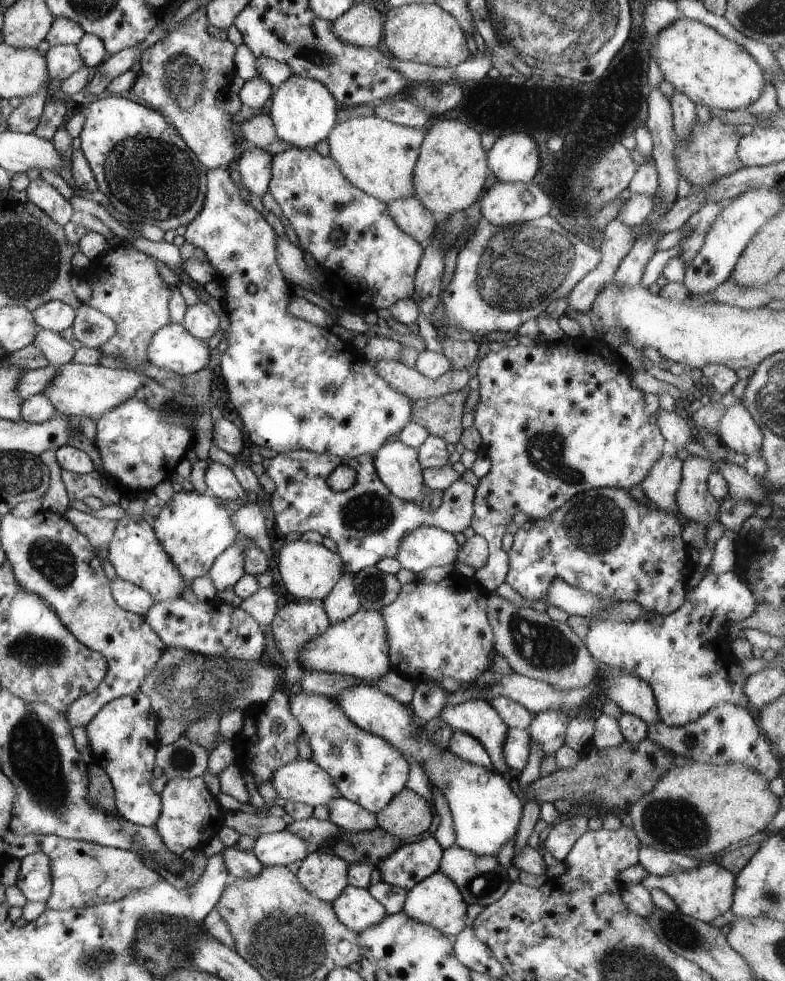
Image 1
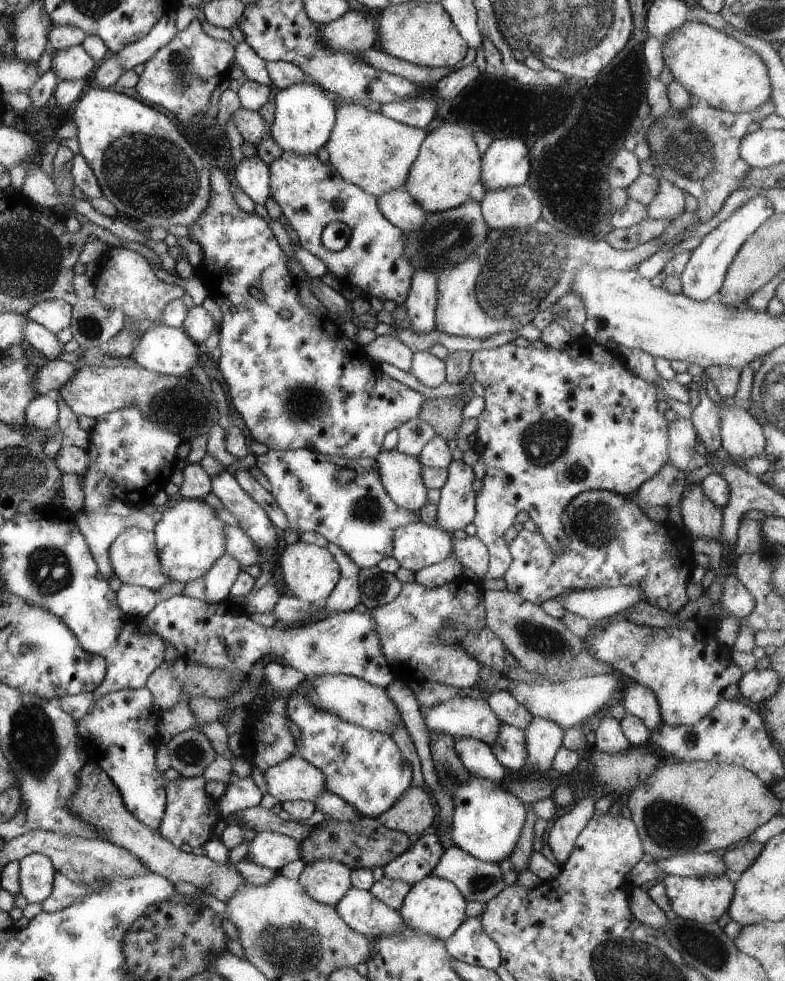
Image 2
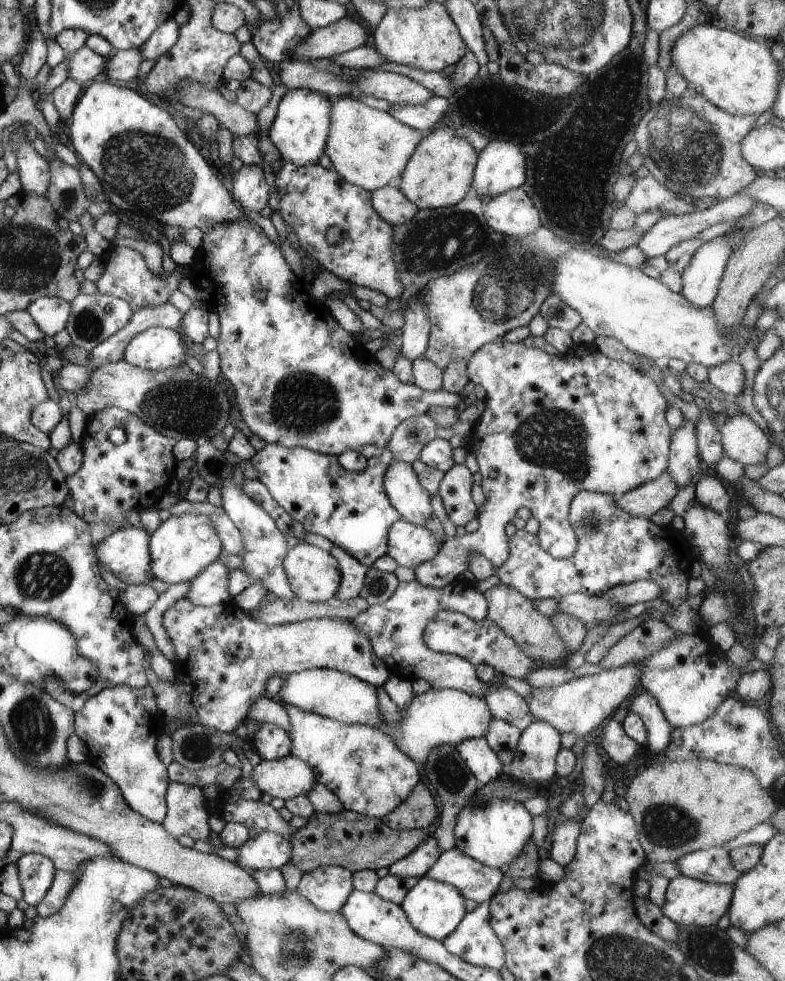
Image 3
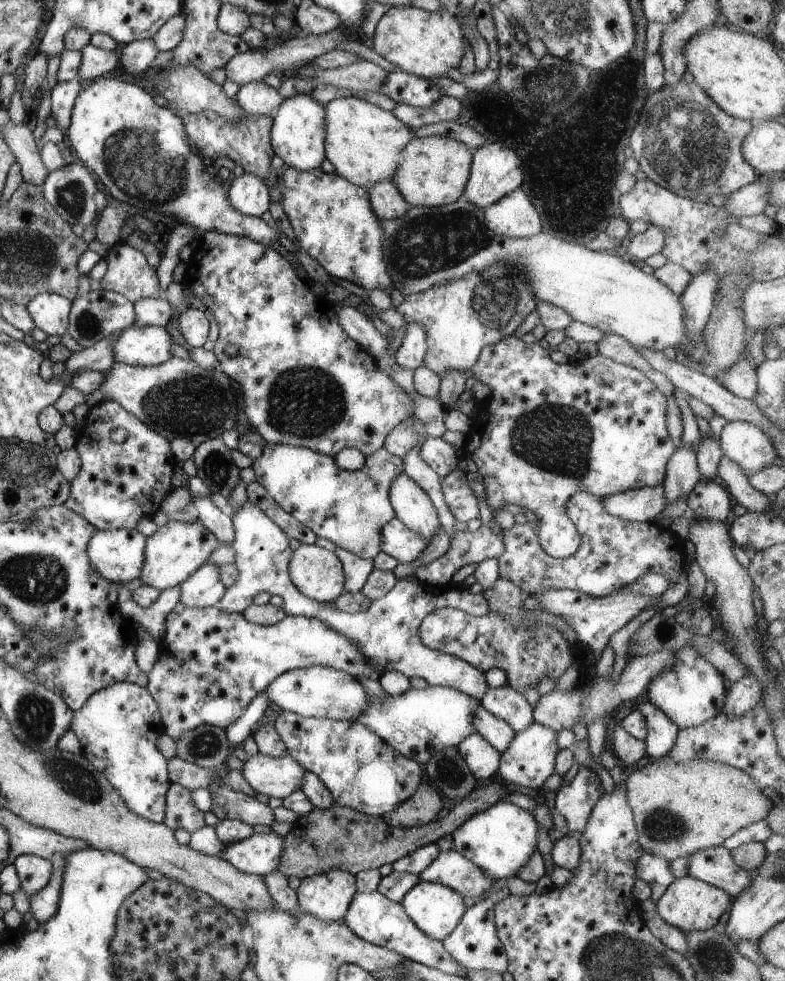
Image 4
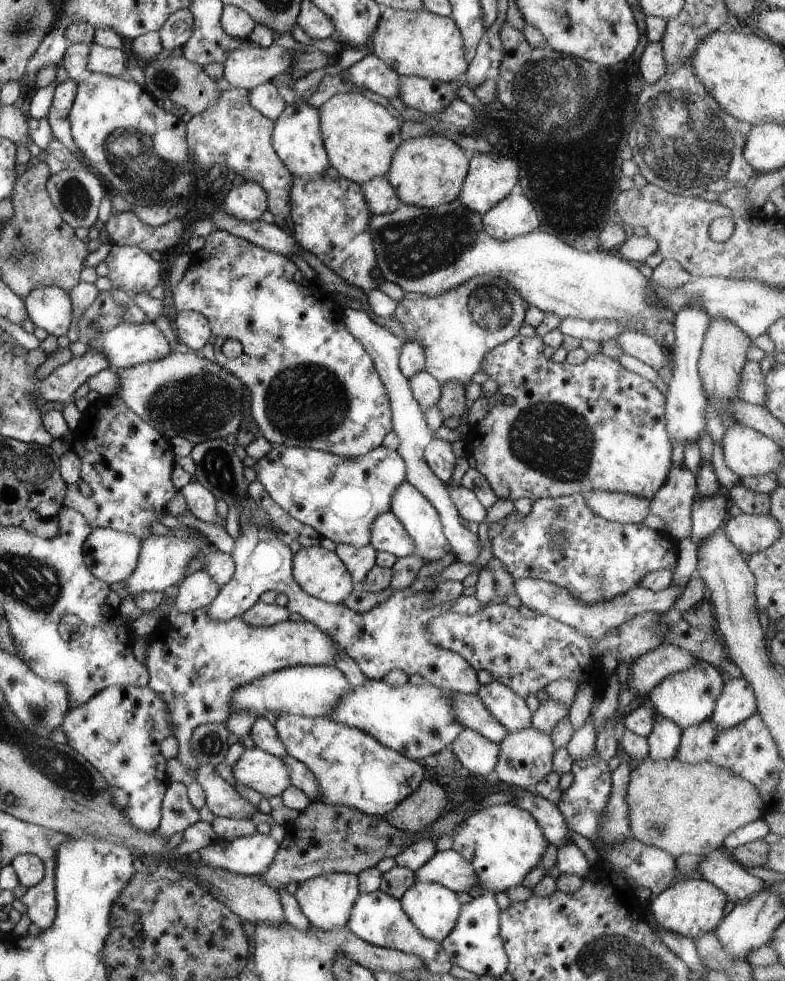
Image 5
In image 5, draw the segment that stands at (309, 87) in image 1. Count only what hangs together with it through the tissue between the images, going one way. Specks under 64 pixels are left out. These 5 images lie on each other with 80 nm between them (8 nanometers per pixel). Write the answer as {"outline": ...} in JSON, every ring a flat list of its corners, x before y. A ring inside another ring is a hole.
{"outline":[[308,101,285,106,274,121,271,143,282,164,293,176,315,177,326,174,325,170,330,164,321,135,319,110,312,107]]}

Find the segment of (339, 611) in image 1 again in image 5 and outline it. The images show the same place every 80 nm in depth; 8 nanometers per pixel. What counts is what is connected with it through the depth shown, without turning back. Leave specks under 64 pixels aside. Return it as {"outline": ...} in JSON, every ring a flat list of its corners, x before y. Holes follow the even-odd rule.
{"outline":[[336,545,334,552,349,570,352,580,358,584,361,584,368,571,376,565,377,550,372,545,361,549,350,545]]}

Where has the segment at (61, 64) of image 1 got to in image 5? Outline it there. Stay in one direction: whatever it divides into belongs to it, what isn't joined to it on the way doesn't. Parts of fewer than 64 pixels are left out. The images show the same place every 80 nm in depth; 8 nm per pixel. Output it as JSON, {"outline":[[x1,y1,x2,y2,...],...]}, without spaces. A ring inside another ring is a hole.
{"outline":[[94,44,87,54,87,70,90,73,132,80,128,71,128,55,124,49,104,48]]}

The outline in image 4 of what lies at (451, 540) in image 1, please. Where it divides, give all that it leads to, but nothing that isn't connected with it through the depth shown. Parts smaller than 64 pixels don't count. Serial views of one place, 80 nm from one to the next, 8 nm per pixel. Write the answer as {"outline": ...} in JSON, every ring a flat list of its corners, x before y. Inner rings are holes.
{"outline":[[394,517,381,528,381,551,399,563,413,563,427,549,428,543]]}

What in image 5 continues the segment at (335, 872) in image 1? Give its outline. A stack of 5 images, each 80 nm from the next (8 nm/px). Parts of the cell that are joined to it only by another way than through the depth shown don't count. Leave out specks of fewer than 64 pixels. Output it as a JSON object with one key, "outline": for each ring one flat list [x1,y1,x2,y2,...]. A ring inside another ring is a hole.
{"outline":[[324,873,299,883,294,896,302,909,302,914,312,925,321,929,333,929,347,926,353,904,360,893,357,875]]}

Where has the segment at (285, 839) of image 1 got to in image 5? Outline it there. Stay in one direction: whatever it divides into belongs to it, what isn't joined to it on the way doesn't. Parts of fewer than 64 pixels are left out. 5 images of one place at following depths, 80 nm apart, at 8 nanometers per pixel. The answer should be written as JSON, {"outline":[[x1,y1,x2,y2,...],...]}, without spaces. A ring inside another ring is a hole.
{"outline":[[256,832,228,842,216,838,211,845,188,856,197,863,216,865,242,876,261,877,274,862,279,848,280,843,270,834]]}

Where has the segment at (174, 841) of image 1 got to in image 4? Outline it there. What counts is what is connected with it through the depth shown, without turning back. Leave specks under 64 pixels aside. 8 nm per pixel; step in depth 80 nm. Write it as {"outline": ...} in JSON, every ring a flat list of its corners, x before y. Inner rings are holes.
{"outline":[[171,783,165,794,165,817,163,823,170,830,183,828,191,834,205,824,205,813,192,801,192,791,178,783]]}

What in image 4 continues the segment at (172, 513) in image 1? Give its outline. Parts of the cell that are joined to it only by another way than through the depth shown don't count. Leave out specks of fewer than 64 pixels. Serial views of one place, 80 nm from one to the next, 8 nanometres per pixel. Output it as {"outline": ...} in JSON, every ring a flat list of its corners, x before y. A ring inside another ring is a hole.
{"outline":[[170,519,166,524,159,526,154,534,147,536,144,566,139,578,145,582,145,585,153,586,159,591,181,585,196,570,204,566,210,554,220,546,215,534,202,522,197,520,184,523]]}

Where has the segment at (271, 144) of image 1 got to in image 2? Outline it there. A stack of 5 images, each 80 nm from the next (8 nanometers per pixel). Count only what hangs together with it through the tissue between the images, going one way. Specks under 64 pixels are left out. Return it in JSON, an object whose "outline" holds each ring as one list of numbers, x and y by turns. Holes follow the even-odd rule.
{"outline":[[241,107,231,117,234,118,235,126,245,142,256,148,264,138,271,137,271,122,268,124,268,117,264,115,264,112,251,111]]}

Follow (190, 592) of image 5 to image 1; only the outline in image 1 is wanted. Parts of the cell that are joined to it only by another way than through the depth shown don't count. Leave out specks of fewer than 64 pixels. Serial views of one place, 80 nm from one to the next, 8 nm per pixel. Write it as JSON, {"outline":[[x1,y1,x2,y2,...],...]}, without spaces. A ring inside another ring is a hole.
{"outline":[[236,541,212,563,208,574,217,592,233,587,245,575,245,550,250,546]]}

